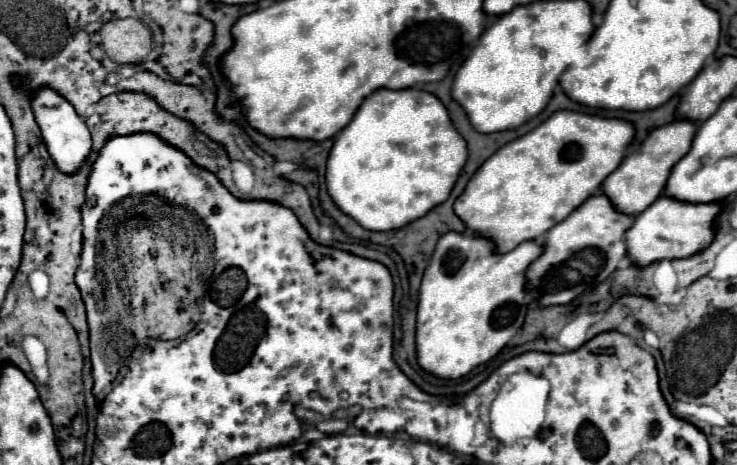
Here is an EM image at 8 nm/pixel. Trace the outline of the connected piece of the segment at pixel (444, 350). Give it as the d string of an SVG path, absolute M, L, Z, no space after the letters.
M448 232L444 234L440 240L438 240L438 246L430 258L430 264L428 268L424 270L424 276L422 276L422 284L420 284L420 290L418 290L418 312L416 312L416 358L418 358L418 364L422 370L426 370L428 374L436 376L436 378L448 378L448 380L454 380L454 378L462 378L466 376L472 368L488 362L490 358L494 358L506 344L508 340L522 328L522 322L524 322L524 304L522 304L522 298L524 298L524 284L526 284L526 278L524 278L524 272L526 272L526 266L538 258L538 250L542 250L540 244L536 242L522 242L520 246L516 246L512 252L508 254L494 254L492 252L492 244L484 238L474 238L472 234L458 234L458 232Z

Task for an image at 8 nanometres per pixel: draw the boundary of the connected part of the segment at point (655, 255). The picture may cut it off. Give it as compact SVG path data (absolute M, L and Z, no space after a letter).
M660 196L656 202L652 202L642 214L634 218L634 224L626 230L624 242L626 242L626 256L640 268L650 266L658 260L670 260L670 258L688 258L702 248L706 248L712 238L712 222L720 212L720 204L686 204L686 202L674 202L672 198Z

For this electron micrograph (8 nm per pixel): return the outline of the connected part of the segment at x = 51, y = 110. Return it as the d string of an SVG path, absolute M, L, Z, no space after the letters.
M40 88L38 94L34 94L32 108L36 114L36 122L42 130L44 144L46 144L54 164L58 166L60 172L74 174L86 162L86 158L90 156L90 150L92 150L92 138L90 138L88 126L76 114L76 110L70 106L70 102L66 102L58 92L54 92L50 88Z

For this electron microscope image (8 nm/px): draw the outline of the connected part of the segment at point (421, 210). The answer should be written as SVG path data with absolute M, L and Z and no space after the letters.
M406 88L406 90L376 90L374 94L370 94L362 106L356 110L354 118L350 120L350 124L338 134L330 154L328 154L328 162L326 162L326 190L330 194L330 198L334 200L334 204L344 212L348 214L352 220L356 220L362 228L366 230L378 230L378 232L386 232L386 230L398 230L418 218L422 218L428 210L432 210L436 204L444 202L448 196L450 196L450 190L454 188L456 184L456 178L462 170L462 166L466 164L466 158L468 158L468 150L466 150L466 142L464 138L458 134L458 130L454 128L454 124L450 122L450 116L444 108L444 104L430 92L424 92L424 90L412 90L412 88Z

